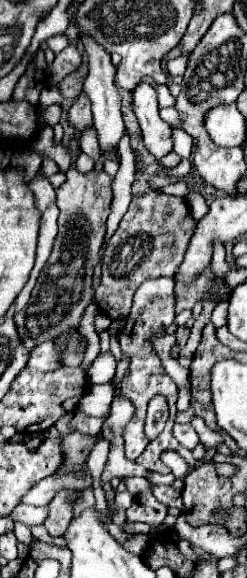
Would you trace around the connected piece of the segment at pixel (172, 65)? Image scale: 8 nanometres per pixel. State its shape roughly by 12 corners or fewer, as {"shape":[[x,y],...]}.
{"shape":[[190,54],[171,59],[166,68],[171,75],[183,77]]}

